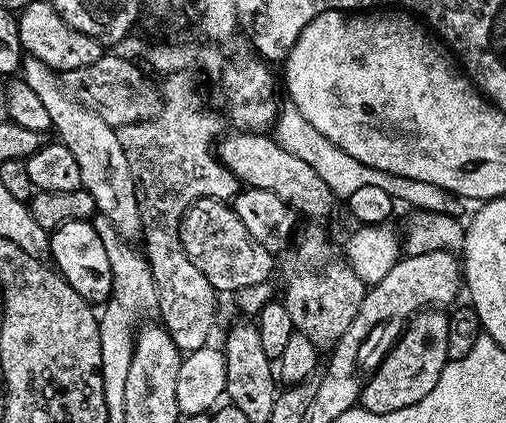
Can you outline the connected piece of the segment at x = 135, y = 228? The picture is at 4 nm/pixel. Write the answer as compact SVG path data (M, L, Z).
M28 56L22 64L22 78L34 94L38 94L38 99L42 106L46 106L46 114L50 114L52 123L51 131L56 132L55 139L74 154L75 160L78 161L78 171L82 174L80 187L84 188L89 194L92 201L96 204L96 212L110 218L114 226L127 240L135 241L142 232L142 218L138 210L138 198L136 197L136 187L134 186L134 174L130 174L130 162L126 162L126 153L122 151L122 142L118 142L118 131L110 127L94 110L79 104L65 89L61 77L52 71L46 62L38 62L38 58Z

